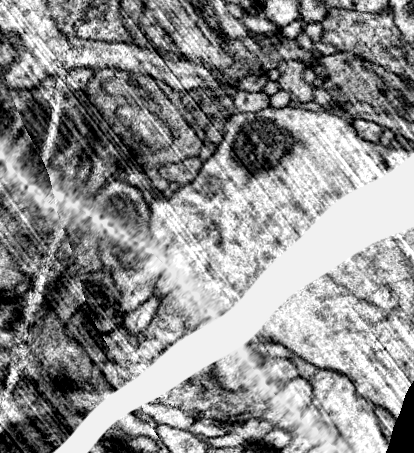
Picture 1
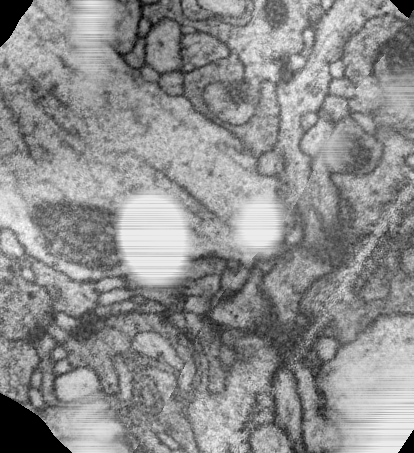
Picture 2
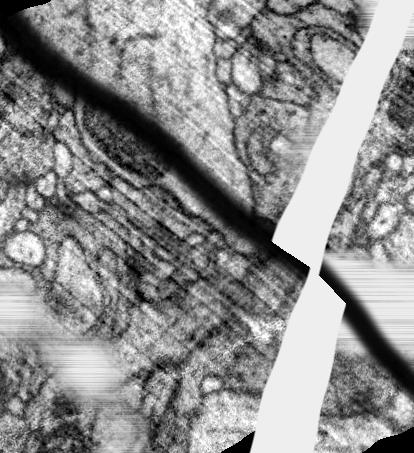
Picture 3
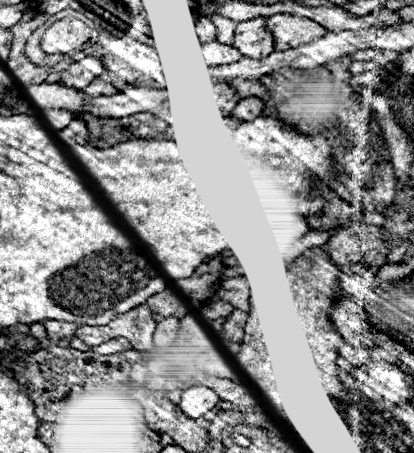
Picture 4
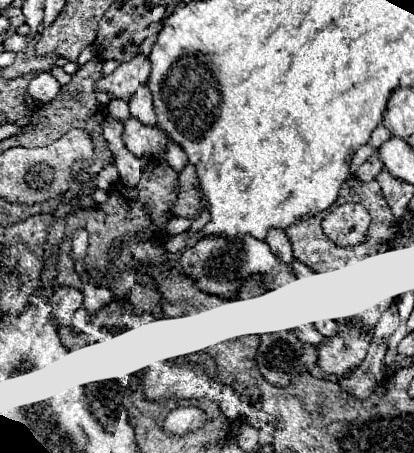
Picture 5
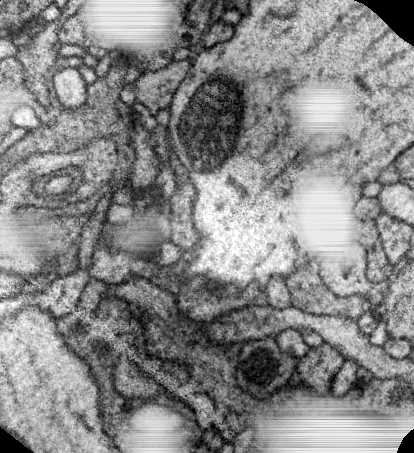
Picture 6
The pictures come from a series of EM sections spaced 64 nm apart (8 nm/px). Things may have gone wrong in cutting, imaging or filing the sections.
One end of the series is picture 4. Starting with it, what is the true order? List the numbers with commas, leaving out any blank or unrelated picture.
4, 3, 2, 6, 5, 1

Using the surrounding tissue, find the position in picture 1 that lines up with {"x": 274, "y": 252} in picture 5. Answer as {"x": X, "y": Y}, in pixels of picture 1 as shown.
{"x": 153, "y": 280}

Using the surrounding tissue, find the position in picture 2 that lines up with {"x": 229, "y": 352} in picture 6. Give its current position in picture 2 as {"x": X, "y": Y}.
{"x": 338, "y": 183}

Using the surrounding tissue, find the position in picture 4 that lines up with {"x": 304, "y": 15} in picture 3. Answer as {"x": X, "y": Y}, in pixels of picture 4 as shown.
{"x": 14, "y": 49}

